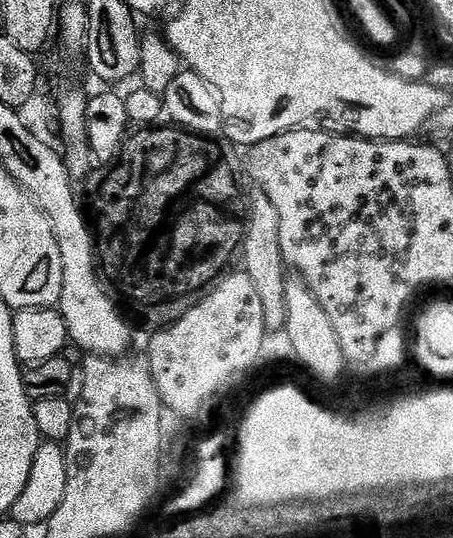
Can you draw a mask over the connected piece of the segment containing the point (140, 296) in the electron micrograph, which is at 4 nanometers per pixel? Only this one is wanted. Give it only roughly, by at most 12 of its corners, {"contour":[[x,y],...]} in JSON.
{"contour":[[175,126],[121,147],[86,218],[112,303],[171,325],[229,274],[246,211]]}

